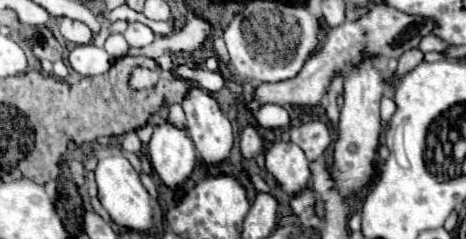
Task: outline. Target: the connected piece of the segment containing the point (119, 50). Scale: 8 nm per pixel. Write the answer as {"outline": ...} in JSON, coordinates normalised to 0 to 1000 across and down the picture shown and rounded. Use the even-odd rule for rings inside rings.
{"outline":[[[240,142],[240,151],[232,151],[232,167],[223,184],[223,209],[240,243],[253,243],[253,234],[262,234],[275,209],[275,176],[270,176],[270,159],[262,142]]]}

